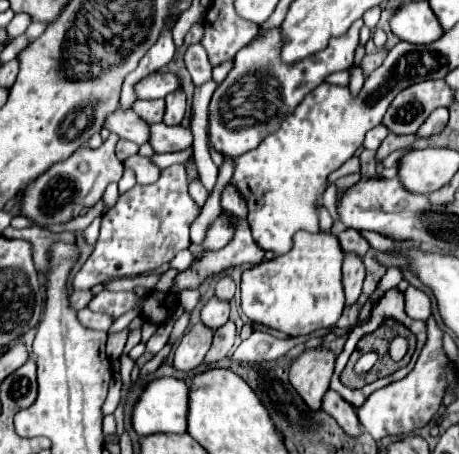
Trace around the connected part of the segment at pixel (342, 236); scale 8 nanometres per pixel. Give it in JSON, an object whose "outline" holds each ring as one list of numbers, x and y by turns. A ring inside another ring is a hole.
{"outline":[[347,229,347,231,339,233,337,239,339,239,339,245,341,245,343,253,353,253,357,257,365,257,365,253,369,249,369,243,355,229]]}

